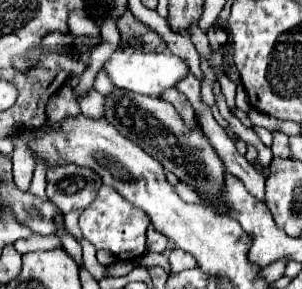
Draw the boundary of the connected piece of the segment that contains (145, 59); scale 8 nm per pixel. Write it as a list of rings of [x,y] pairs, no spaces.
[[[115,50],[103,68],[109,72],[109,76],[117,88],[125,88],[125,90],[131,90],[137,94],[147,94],[147,96],[159,96],[167,88],[175,88],[179,84],[179,80],[183,80],[191,74],[191,68],[187,66],[187,62],[171,52],[145,54],[145,52]]]

